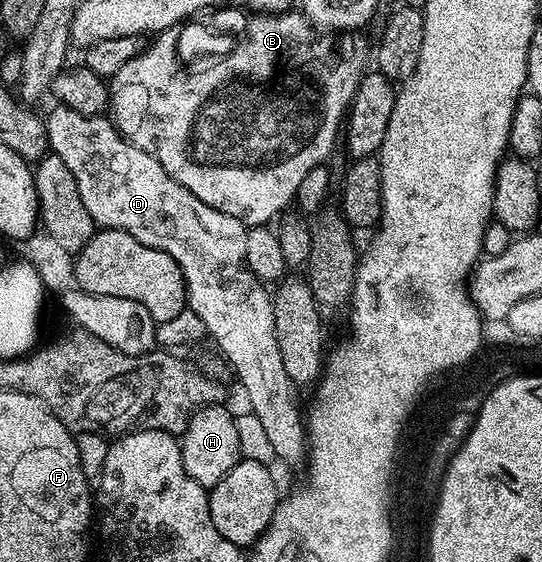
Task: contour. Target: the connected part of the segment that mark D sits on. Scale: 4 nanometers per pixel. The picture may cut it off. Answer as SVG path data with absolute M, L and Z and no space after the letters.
M55 106L51 113L46 114L45 121L50 151L61 158L61 162L69 166L73 178L77 178L81 202L85 202L85 210L89 210L96 225L100 229L116 228L125 234L133 234L137 242L167 252L177 261L183 272L183 280L187 283L187 308L203 320L207 336L211 340L215 339L216 346L231 363L240 386L247 391L250 411L255 413L266 429L276 461L302 465L309 456L305 416L301 408L299 412L299 404L295 401L296 385L291 383L289 374L285 374L285 362L281 362L273 318L275 301L272 293L268 285L258 280L247 265L245 238L248 225L229 214L213 210L213 206L205 206L197 194L185 190L185 186L176 182L155 156L145 154L145 150L130 144L110 119L82 116L72 108Z

